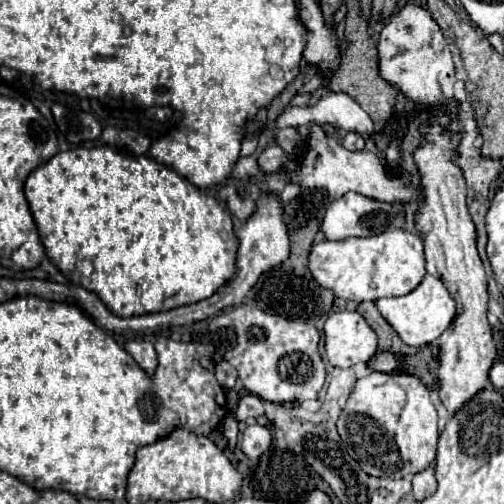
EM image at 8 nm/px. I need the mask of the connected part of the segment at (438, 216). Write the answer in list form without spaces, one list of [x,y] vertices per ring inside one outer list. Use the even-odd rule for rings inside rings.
[[[441,115],[435,117],[429,127],[421,129],[425,143],[415,151],[415,163],[421,173],[421,203],[415,221],[425,239],[427,273],[441,279],[457,303],[457,317],[441,335],[439,351],[439,395],[447,411],[455,413],[463,401],[469,401],[487,385],[489,369],[497,353],[487,321],[487,277],[475,245],[475,225],[465,205],[467,185],[461,169],[453,161],[459,135],[445,135],[443,125],[447,123],[449,115]]]

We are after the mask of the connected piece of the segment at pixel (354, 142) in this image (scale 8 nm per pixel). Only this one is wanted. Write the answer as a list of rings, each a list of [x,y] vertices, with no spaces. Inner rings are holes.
[[[353,131],[343,137],[343,147],[345,147],[345,149],[357,151],[357,149],[363,149],[363,145],[365,145],[365,141],[361,139],[361,135],[357,135],[357,133],[353,133]]]

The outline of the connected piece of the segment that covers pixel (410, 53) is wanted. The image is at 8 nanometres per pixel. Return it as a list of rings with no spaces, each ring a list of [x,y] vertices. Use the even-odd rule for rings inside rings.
[[[413,3],[405,5],[383,27],[377,49],[379,49],[381,77],[389,81],[395,89],[403,91],[415,103],[441,107],[443,101],[449,101],[449,107],[453,109],[455,105],[455,95],[453,95],[455,65],[453,65],[451,51],[445,43],[445,37],[439,25],[429,15],[429,11]]]

